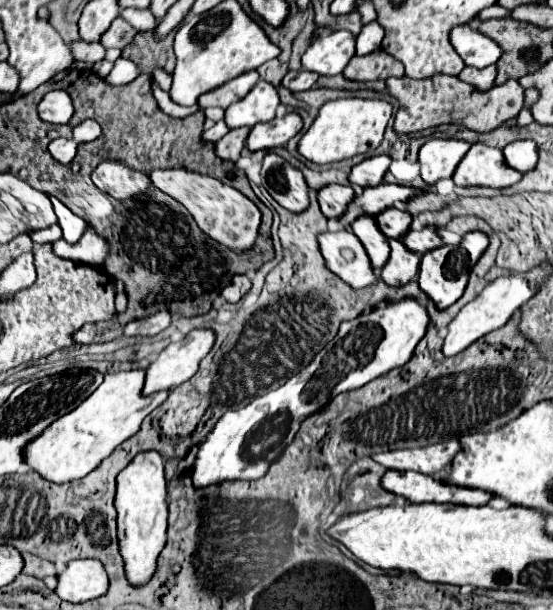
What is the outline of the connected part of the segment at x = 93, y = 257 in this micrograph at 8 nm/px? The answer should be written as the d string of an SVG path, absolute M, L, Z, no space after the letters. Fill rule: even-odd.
M88 229L78 245L70 245L64 239L58 239L52 243L52 251L54 251L54 255L66 257L72 261L102 265L108 255L108 245L100 235L96 235L92 229Z

